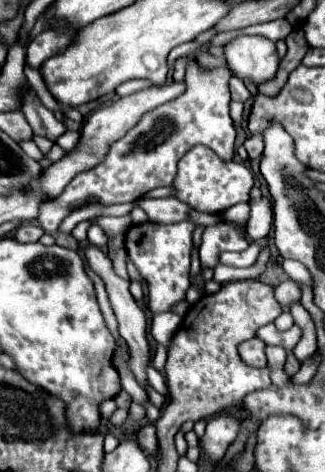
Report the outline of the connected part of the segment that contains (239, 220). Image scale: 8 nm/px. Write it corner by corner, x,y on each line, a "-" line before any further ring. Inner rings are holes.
248,203
236,204
224,211
222,217
226,221
245,226
249,219
250,207

